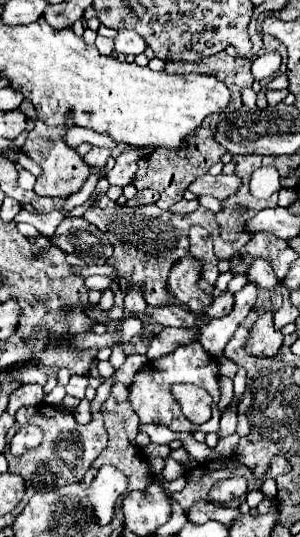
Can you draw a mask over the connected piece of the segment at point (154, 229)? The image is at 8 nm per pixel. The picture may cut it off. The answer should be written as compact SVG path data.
M100 197L98 203L90 211L84 213L84 219L90 221L92 225L96 225L104 235L108 235L108 239L114 247L114 253L108 259L108 263L118 267L118 277L124 277L128 271L132 271L132 283L142 285L146 303L150 307L160 307L172 299L172 295L166 289L166 277L168 277L170 267L188 255L188 229L192 225L198 223L205 227L212 237L216 237L216 245L220 241L222 251L216 251L218 259L230 259L250 239L248 233L242 233L238 237L238 241L234 243L234 247L230 243L224 243L220 239L218 231L215 231L214 213L206 211L202 207L196 213L188 213L188 215L160 211L158 207L152 207L150 215L142 215L142 213L136 213L136 207L128 209L126 205L118 205L118 203L110 201L108 197Z

